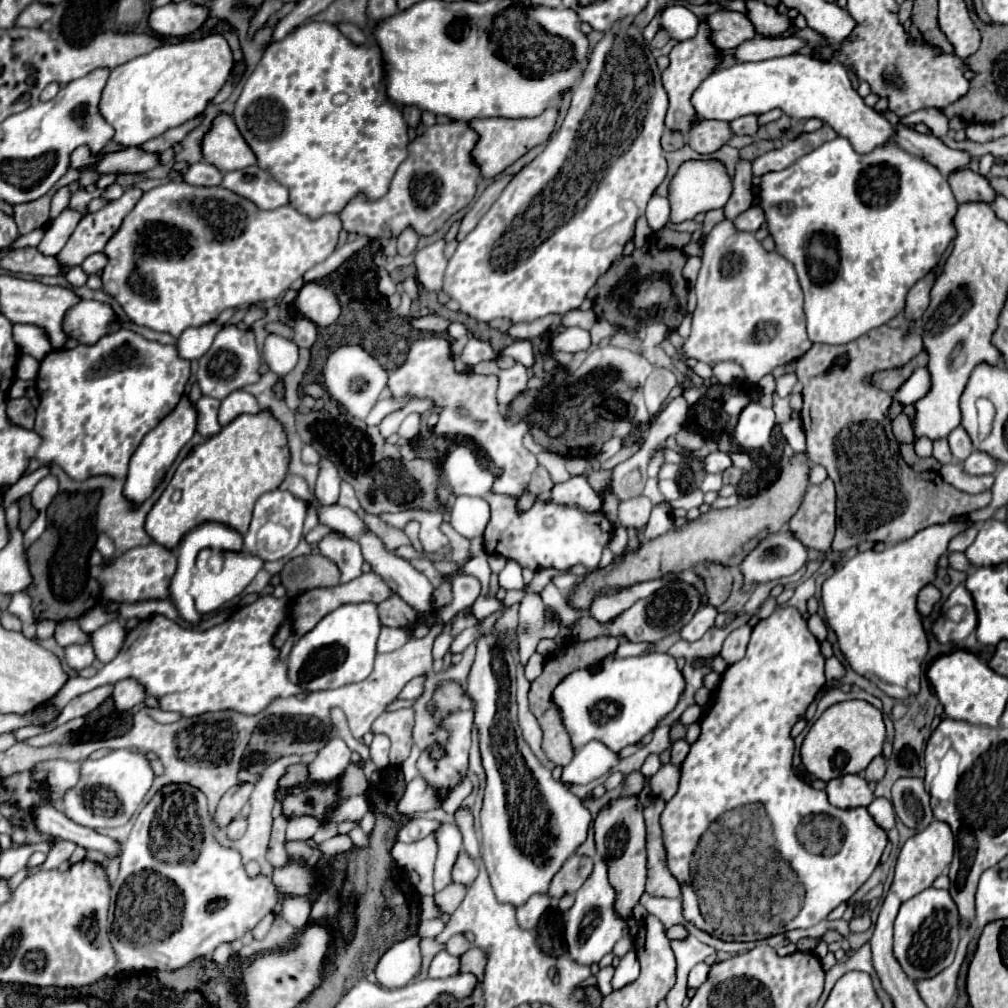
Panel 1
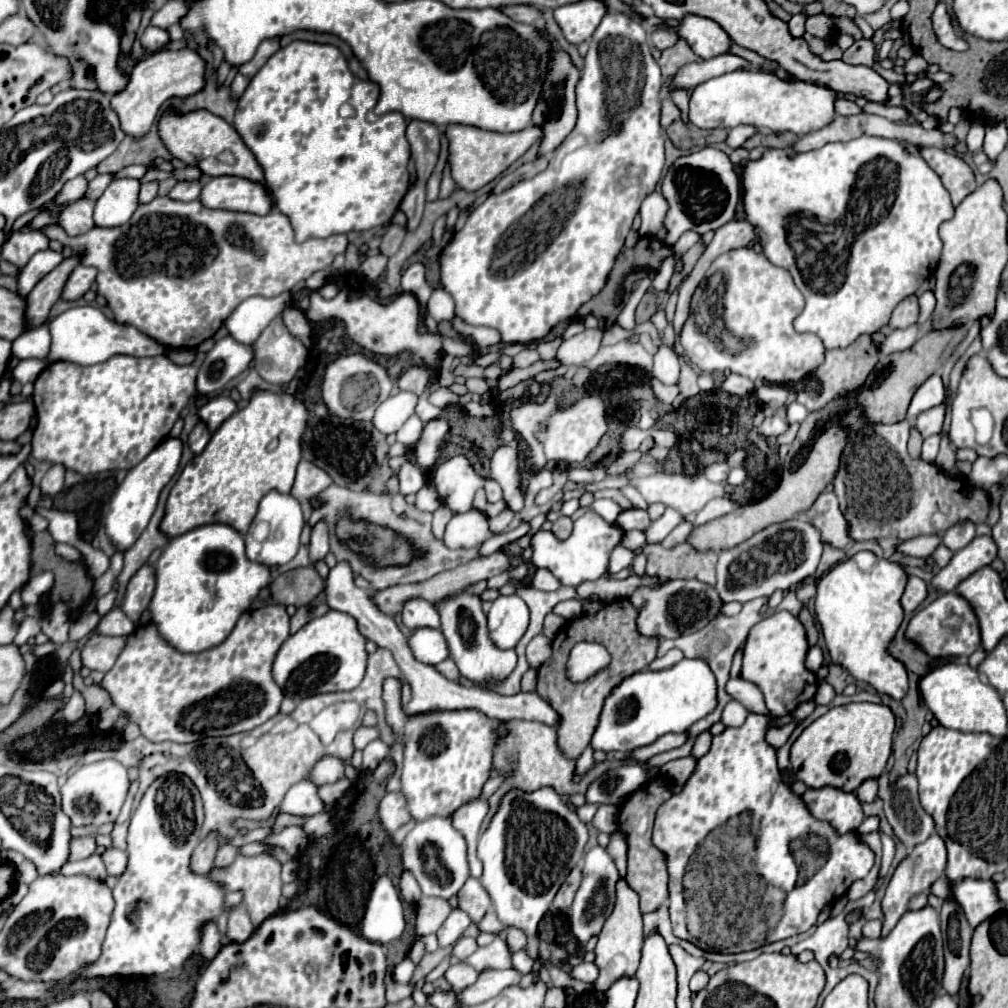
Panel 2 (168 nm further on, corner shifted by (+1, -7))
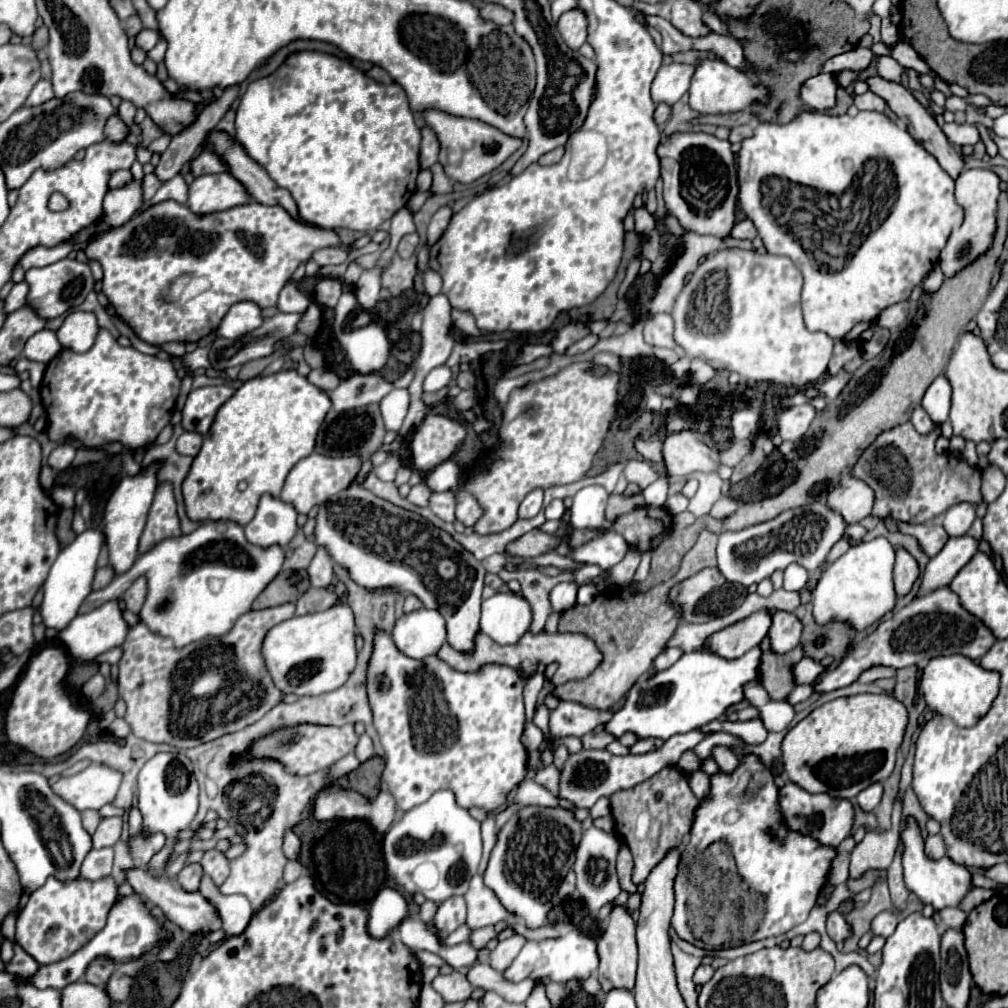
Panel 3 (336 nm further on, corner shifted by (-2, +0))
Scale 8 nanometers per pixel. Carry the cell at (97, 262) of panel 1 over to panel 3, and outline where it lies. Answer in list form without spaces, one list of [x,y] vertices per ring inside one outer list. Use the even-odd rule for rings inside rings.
[[[61,259],[49,267],[29,269],[25,275],[25,281],[29,285],[27,305],[33,307],[35,313],[45,321],[61,317],[63,313],[79,307],[85,301],[85,297],[93,291],[93,285],[95,285],[95,279],[91,275],[89,265],[81,263],[77,259]]]

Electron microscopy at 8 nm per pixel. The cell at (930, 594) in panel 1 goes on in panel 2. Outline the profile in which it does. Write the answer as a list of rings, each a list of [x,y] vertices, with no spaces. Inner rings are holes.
[[[910,576],[908,578],[908,584],[906,584],[906,590],[904,590],[904,596],[902,596],[902,608],[906,614],[912,614],[928,596],[928,588],[924,584],[924,580],[916,578],[916,576]]]

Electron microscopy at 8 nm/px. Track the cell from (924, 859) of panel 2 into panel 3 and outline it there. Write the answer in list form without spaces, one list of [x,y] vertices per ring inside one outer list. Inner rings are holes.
[[[929,835],[925,839],[925,853],[931,857],[931,859],[941,859],[947,855],[947,849],[945,849],[945,841],[941,835]]]

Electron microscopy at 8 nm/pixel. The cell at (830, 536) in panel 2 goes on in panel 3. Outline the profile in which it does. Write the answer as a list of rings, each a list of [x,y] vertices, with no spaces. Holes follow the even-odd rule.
[[[847,475],[829,493],[827,503],[833,511],[841,513],[845,517],[845,521],[851,525],[851,523],[865,519],[871,513],[875,495],[873,495],[873,489],[865,481],[853,477],[853,475]]]

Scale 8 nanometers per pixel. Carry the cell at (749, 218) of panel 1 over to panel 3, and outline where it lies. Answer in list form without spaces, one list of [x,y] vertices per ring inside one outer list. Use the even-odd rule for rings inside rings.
[[[745,219],[745,221],[741,221],[741,223],[737,223],[733,227],[731,235],[735,239],[755,239],[757,237],[757,229],[755,229],[755,225],[749,219]]]

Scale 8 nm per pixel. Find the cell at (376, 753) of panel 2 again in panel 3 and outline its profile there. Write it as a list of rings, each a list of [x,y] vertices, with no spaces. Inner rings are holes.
[[[363,733],[363,735],[359,737],[359,741],[357,741],[355,755],[357,755],[359,761],[367,761],[369,757],[375,755],[375,751],[373,751],[373,743],[371,743],[371,739],[369,739],[365,733]]]

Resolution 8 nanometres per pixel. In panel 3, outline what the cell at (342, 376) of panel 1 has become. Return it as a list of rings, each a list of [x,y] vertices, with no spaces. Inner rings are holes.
[[[353,373],[351,377],[343,379],[339,387],[329,393],[329,397],[333,401],[335,411],[349,411],[369,403],[379,403],[391,389],[393,385],[375,373]]]

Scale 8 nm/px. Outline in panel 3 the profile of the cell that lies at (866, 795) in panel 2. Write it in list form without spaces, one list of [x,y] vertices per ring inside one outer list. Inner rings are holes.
[[[873,783],[873,785],[869,785],[865,791],[861,791],[861,793],[857,795],[857,803],[859,803],[859,807],[861,807],[863,811],[873,811],[873,809],[879,805],[881,795],[883,795],[881,783]]]

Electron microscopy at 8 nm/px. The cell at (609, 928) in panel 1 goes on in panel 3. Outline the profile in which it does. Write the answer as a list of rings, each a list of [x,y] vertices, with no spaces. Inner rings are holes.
[[[591,825],[581,835],[581,843],[577,845],[577,851],[575,851],[573,871],[577,875],[577,891],[585,899],[589,911],[599,911],[605,903],[613,901],[621,893],[617,871],[615,871],[615,859],[617,859],[619,845],[621,843],[617,841],[615,833],[605,833],[603,829],[595,825]]]

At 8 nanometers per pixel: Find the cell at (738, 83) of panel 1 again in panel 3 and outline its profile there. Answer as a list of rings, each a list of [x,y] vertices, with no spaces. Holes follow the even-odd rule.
[[[699,59],[695,63],[695,73],[689,87],[689,105],[691,109],[703,115],[717,115],[717,113],[733,113],[747,109],[753,101],[767,101],[769,93],[763,85],[759,85],[751,75],[727,65],[719,59]]]

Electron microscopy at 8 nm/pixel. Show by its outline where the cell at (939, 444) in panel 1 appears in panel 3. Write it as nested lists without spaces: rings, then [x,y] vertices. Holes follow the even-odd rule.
[[[919,405],[915,411],[913,411],[913,415],[911,415],[911,423],[913,423],[913,427],[919,431],[919,433],[929,433],[933,427],[935,427],[935,423],[931,421],[931,417],[927,415],[927,411]]]

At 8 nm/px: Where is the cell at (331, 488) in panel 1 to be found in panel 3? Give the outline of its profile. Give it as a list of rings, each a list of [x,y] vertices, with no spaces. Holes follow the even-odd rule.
[[[323,547],[317,549],[317,555],[313,557],[307,573],[309,573],[309,579],[311,579],[311,587],[325,587],[327,589],[331,585],[333,561]]]

